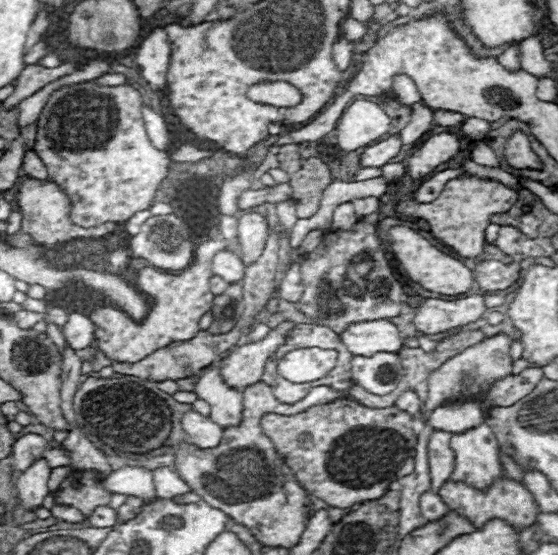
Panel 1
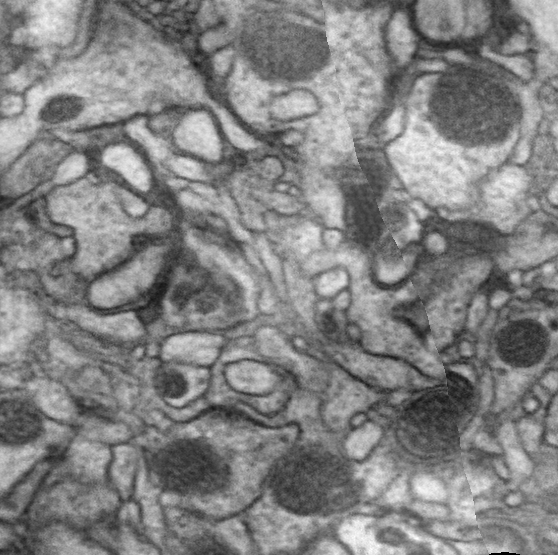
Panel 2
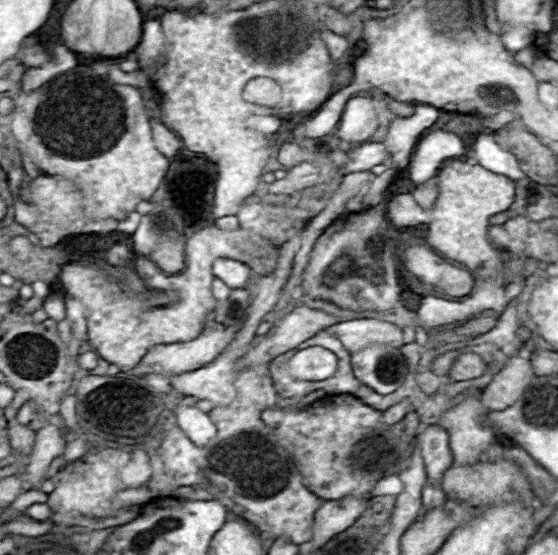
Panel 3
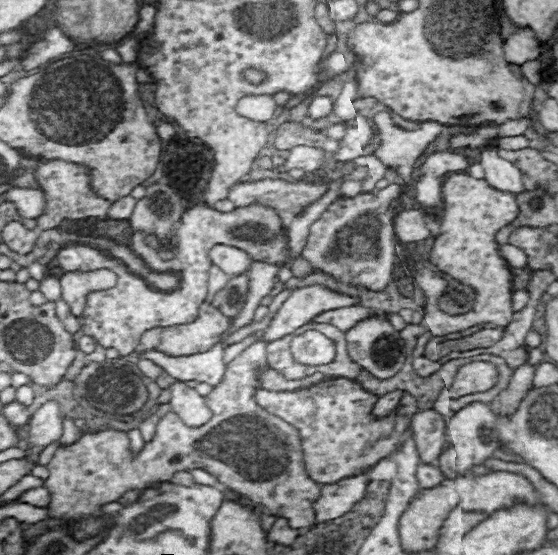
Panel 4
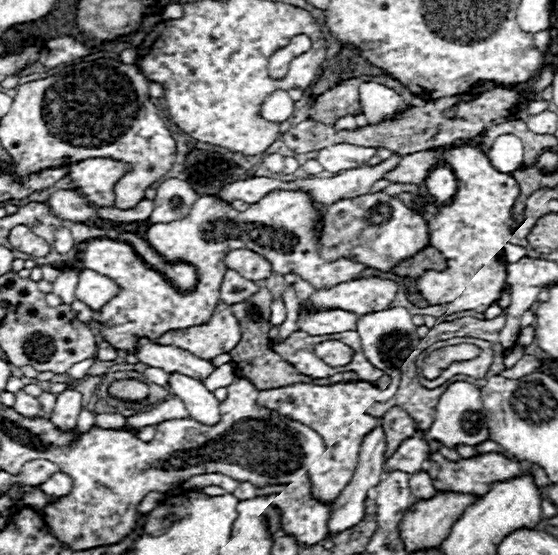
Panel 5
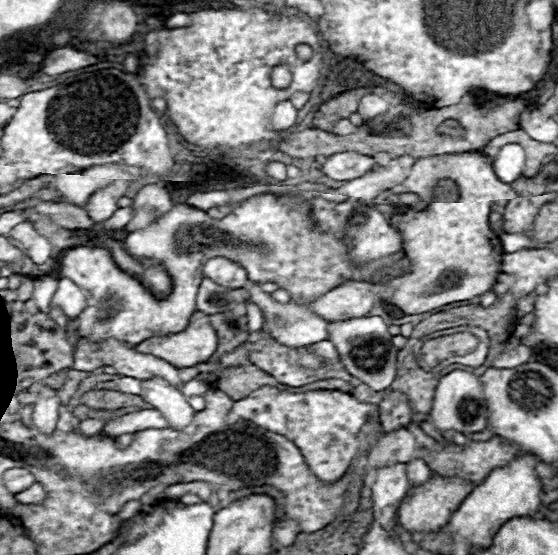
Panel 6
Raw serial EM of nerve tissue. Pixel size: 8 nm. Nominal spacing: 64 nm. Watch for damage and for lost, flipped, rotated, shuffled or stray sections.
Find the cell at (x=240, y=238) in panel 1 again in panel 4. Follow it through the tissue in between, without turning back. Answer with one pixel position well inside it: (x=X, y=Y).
(x=287, y=200)

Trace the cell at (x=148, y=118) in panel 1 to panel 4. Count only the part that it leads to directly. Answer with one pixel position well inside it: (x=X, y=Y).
(x=165, y=132)

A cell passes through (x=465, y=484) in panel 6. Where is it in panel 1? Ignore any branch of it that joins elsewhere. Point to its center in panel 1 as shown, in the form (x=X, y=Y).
(x=416, y=551)

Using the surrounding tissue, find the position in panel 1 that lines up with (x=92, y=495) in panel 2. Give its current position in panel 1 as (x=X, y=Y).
(x=468, y=482)

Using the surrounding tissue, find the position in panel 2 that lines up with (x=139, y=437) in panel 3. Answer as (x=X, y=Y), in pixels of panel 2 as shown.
(x=421, y=450)

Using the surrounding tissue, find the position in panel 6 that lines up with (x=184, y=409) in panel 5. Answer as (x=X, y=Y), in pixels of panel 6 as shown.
(x=160, y=419)

